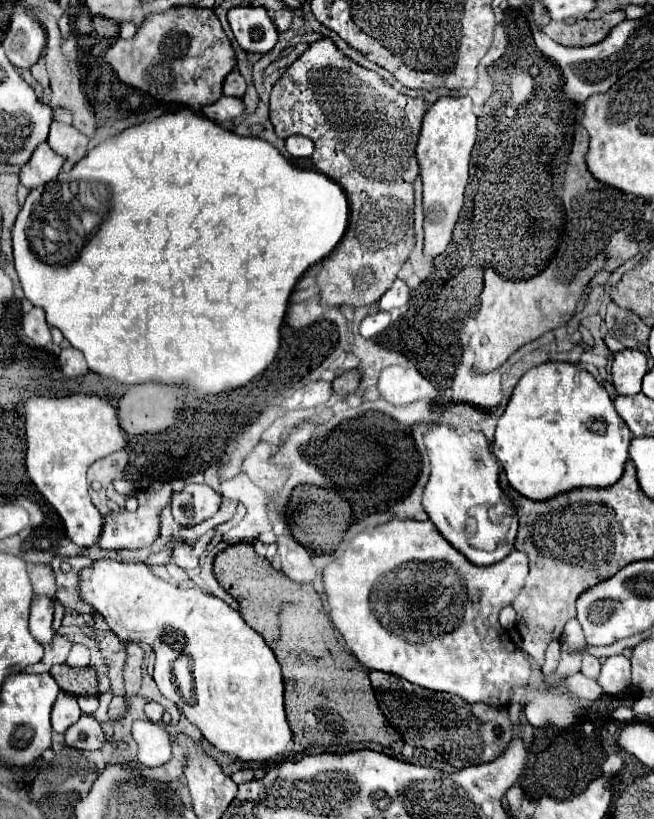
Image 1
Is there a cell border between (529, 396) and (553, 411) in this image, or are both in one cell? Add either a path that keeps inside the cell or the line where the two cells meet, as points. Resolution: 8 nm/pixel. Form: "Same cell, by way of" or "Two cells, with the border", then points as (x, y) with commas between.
Same cell, by way of (541, 406)

